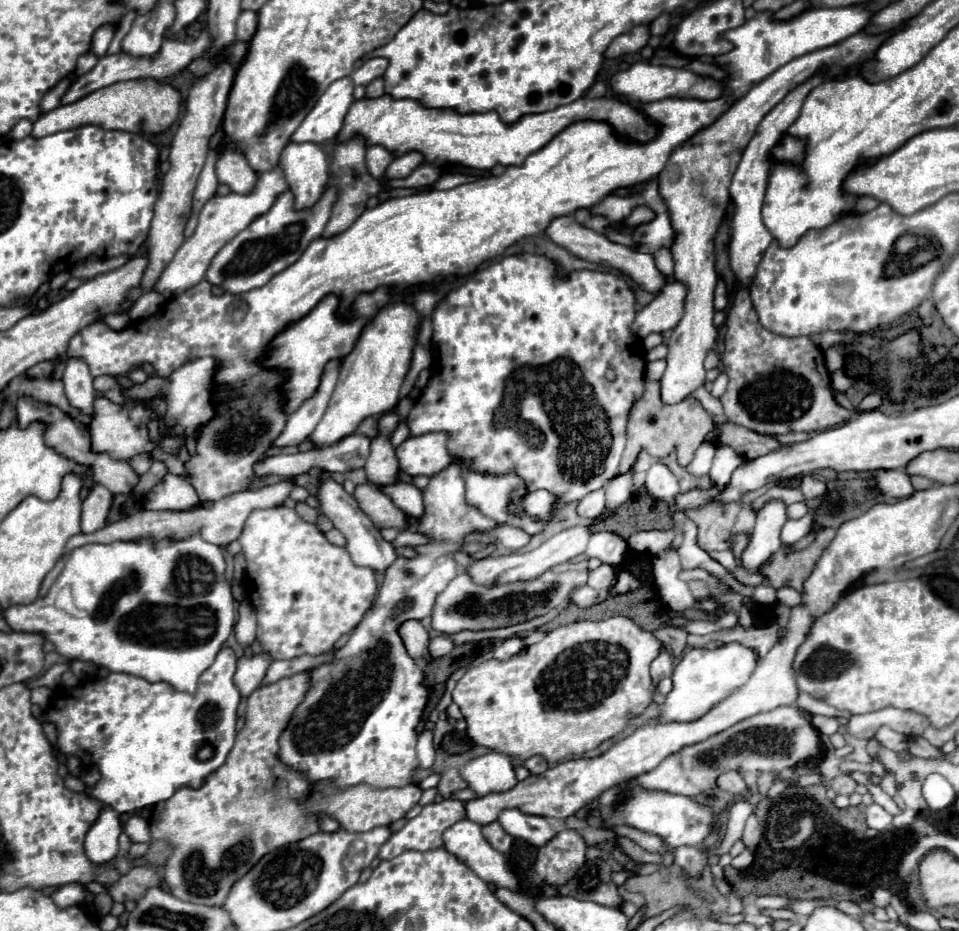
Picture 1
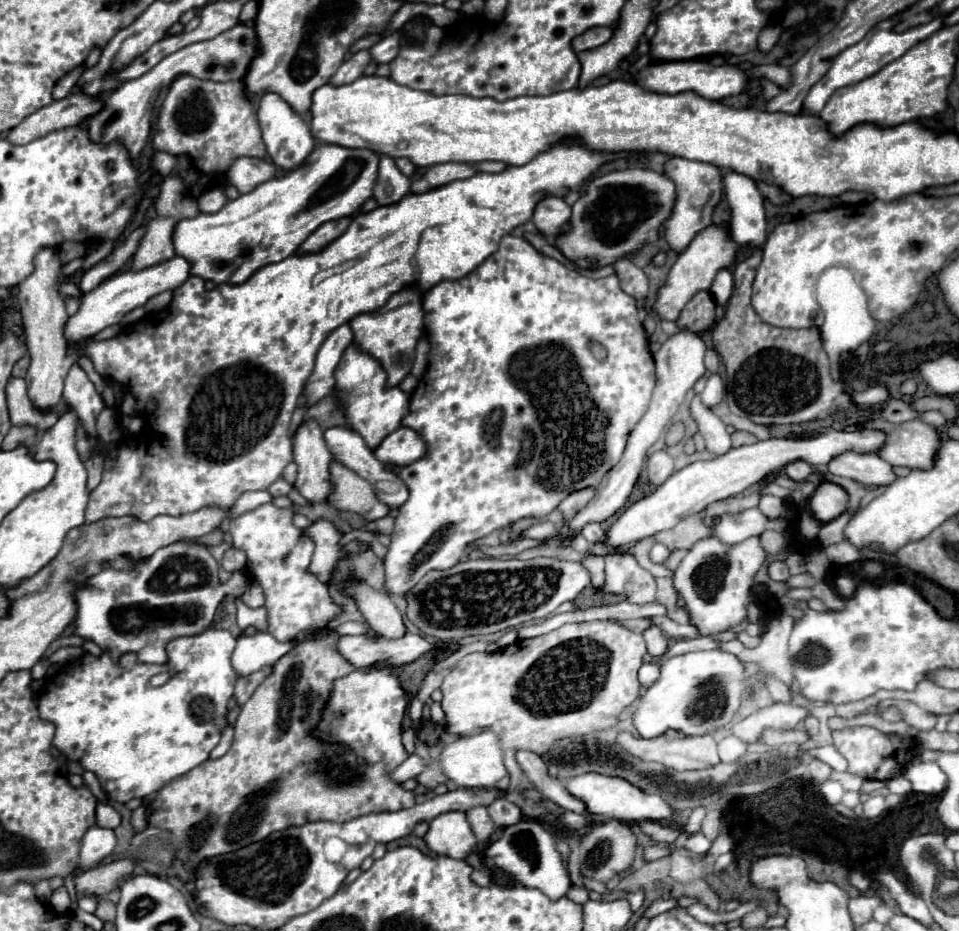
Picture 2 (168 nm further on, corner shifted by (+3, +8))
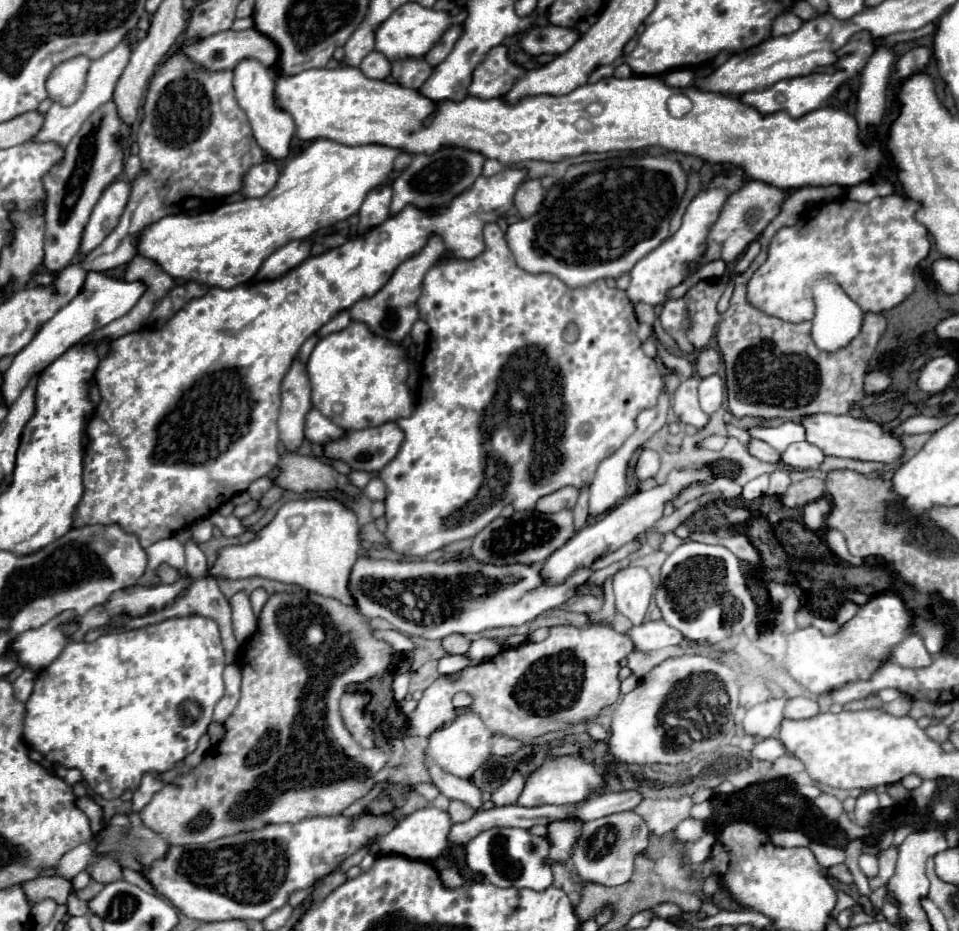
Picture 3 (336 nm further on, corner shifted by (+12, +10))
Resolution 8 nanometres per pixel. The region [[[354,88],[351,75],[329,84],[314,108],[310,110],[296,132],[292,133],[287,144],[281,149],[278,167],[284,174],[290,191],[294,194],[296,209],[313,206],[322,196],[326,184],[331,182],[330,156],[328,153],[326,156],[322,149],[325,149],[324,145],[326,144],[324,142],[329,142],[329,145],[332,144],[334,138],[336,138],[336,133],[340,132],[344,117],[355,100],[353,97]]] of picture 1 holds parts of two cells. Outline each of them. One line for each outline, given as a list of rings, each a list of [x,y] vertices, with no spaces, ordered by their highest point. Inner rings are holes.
[[[351,75],[329,84],[290,139],[298,143],[314,142],[321,146],[326,145],[324,142],[332,144],[336,133],[340,132],[350,105],[355,100],[354,88]]]
[[[291,139],[281,149],[278,167],[294,194],[296,209],[313,206],[331,182],[330,156],[322,149],[324,146],[314,142],[298,143]]]

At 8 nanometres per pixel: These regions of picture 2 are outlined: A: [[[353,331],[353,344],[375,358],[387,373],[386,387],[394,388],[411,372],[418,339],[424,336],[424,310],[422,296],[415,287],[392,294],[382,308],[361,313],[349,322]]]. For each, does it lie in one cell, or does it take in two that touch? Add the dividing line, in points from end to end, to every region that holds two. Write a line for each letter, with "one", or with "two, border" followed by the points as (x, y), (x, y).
A: one

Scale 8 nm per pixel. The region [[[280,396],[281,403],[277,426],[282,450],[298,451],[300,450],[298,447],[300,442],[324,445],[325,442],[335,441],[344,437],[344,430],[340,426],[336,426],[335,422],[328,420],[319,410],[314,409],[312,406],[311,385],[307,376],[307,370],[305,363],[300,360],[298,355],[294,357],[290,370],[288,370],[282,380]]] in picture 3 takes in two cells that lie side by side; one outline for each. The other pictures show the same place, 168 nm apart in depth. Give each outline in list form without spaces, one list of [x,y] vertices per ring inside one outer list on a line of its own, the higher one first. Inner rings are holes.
[[[298,355],[280,385],[281,403],[277,426],[282,450],[298,451],[304,436],[305,418],[312,406],[311,385],[305,363]]]
[[[311,408],[305,418],[304,436],[306,442],[324,445],[344,437],[344,430],[324,417],[319,410]]]

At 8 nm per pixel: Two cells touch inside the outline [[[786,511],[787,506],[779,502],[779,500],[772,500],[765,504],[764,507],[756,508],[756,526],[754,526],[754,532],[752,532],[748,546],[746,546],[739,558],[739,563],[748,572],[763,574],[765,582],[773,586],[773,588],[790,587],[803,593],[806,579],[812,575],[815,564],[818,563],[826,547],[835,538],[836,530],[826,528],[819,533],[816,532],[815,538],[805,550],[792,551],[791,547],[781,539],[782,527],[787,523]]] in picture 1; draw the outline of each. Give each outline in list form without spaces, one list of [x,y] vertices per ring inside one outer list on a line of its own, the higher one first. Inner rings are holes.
[[[772,500],[764,507],[756,508],[754,532],[739,558],[742,568],[751,573],[759,572],[759,568],[780,551],[785,544],[781,539],[781,531],[787,523],[786,511],[787,506],[779,500]]]
[[[826,528],[816,532],[815,538],[805,550],[792,551],[789,545],[783,544],[780,551],[759,568],[765,582],[776,589],[790,587],[803,593],[806,579],[812,575],[815,564],[835,538],[835,531]]]

